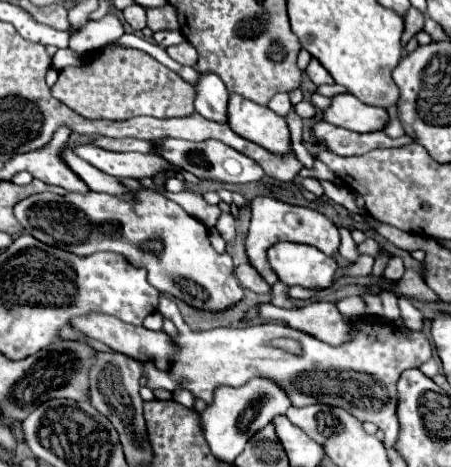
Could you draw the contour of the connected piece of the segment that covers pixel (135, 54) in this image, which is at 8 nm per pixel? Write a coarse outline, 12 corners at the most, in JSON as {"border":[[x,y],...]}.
{"border":[[107,45],[51,95],[87,119],[195,113],[193,85]]}

